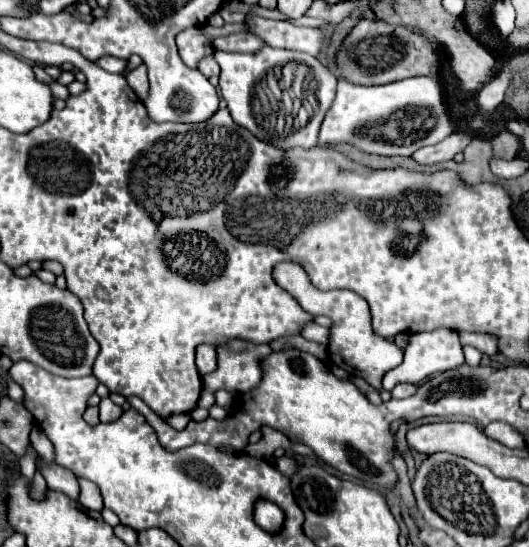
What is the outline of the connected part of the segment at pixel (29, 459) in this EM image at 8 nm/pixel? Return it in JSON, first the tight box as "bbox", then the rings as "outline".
{"bbox":[18,445,37,480],"outline":[[[30,445],[28,448],[28,452],[18,461],[19,472],[22,476],[27,478],[28,480],[33,479],[35,471],[36,471],[36,464],[35,459],[37,456],[37,452],[35,449]]]}

